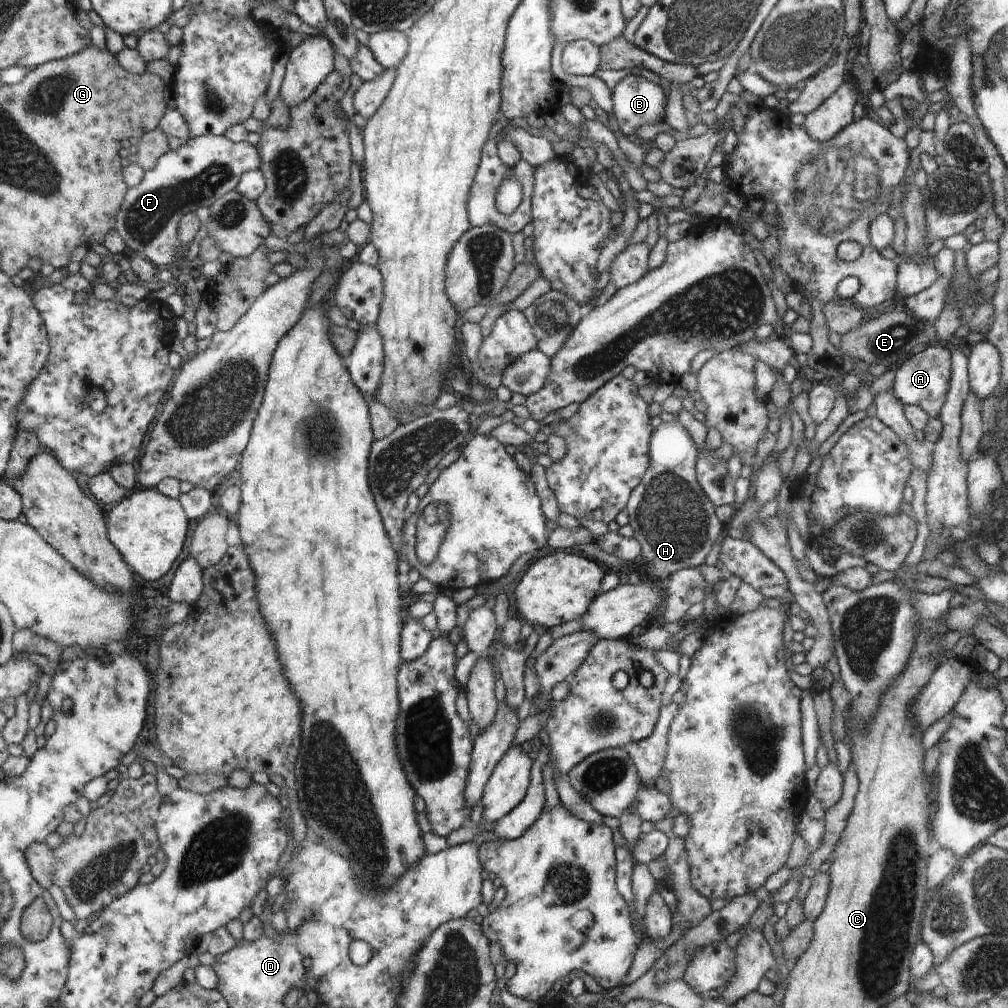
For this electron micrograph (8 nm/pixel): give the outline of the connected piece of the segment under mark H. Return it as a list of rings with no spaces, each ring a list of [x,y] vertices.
[[[661,423],[649,442],[650,462],[640,484],[631,492],[624,511],[629,516],[633,538],[641,546],[647,576],[662,587],[679,570],[704,564],[724,524],[714,513],[715,506],[696,478],[697,448],[688,431],[679,423]]]

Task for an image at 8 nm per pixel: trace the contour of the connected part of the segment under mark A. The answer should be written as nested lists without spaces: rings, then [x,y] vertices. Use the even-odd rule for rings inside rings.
[[[939,344],[928,347],[917,354],[905,358],[905,361],[896,370],[892,392],[905,405],[918,405],[926,411],[929,418],[939,418],[944,406],[949,382],[952,374],[951,352]]]

